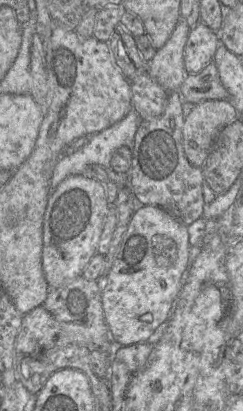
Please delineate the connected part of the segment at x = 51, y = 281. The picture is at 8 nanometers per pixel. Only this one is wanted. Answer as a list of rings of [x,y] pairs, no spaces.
[[[73,175],[52,189],[43,219],[42,269],[50,288],[57,288],[83,274],[92,257],[98,253],[98,244],[108,213],[105,185],[85,177]]]

